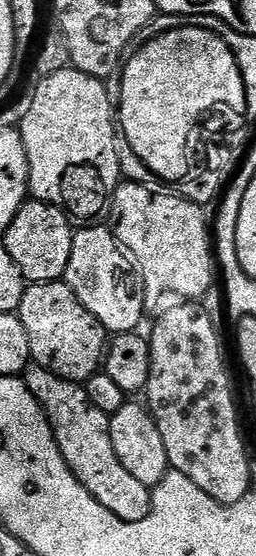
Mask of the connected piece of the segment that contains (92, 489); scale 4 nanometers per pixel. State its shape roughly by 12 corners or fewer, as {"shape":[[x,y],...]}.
{"shape":[[27,365],[72,475],[128,523],[151,486],[116,459],[111,414],[79,382]]}

